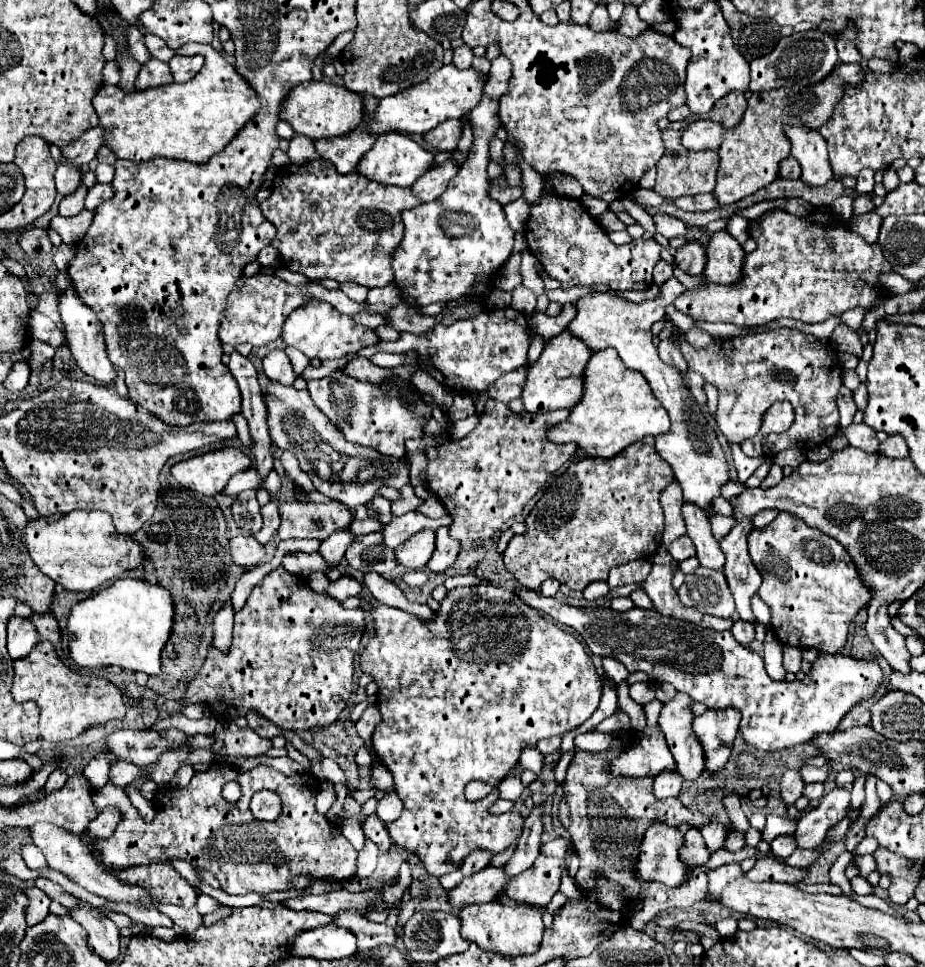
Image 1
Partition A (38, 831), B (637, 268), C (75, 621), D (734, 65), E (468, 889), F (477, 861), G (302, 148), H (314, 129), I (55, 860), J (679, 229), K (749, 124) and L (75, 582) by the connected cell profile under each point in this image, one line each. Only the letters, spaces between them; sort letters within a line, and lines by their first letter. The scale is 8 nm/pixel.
A I
B
C
D
E
F
G
H
J
K
L

